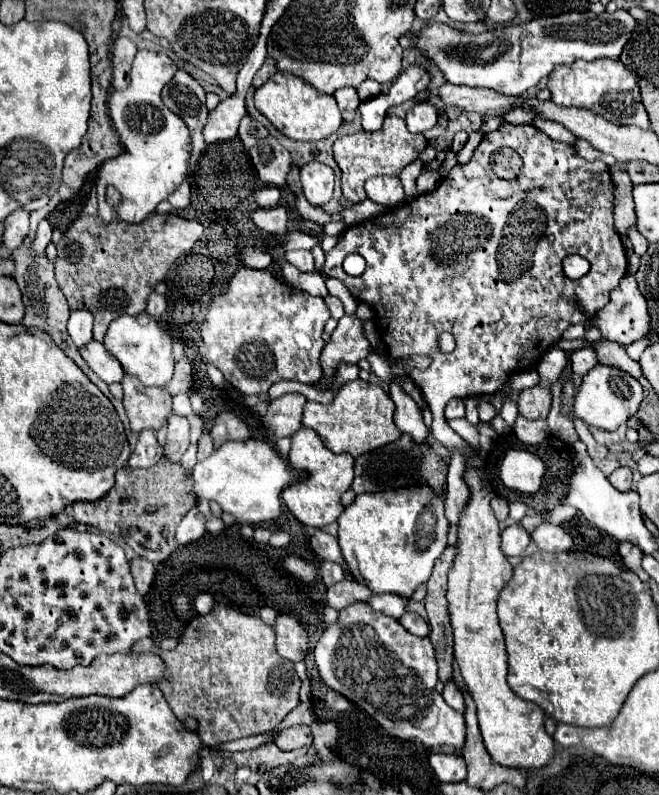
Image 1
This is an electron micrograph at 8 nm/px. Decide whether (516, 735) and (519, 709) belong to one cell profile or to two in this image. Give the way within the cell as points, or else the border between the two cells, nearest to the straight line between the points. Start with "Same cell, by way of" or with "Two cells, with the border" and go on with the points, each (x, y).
Same cell, by way of (510, 726)

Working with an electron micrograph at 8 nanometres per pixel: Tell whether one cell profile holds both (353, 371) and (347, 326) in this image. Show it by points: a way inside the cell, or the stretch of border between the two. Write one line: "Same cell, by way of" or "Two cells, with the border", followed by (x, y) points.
Two cells, with the border (320, 381), (332, 381), (335, 377), (335, 374), (337, 373), (337, 370), (339, 369), (339, 364), (341, 363), (357, 364)

